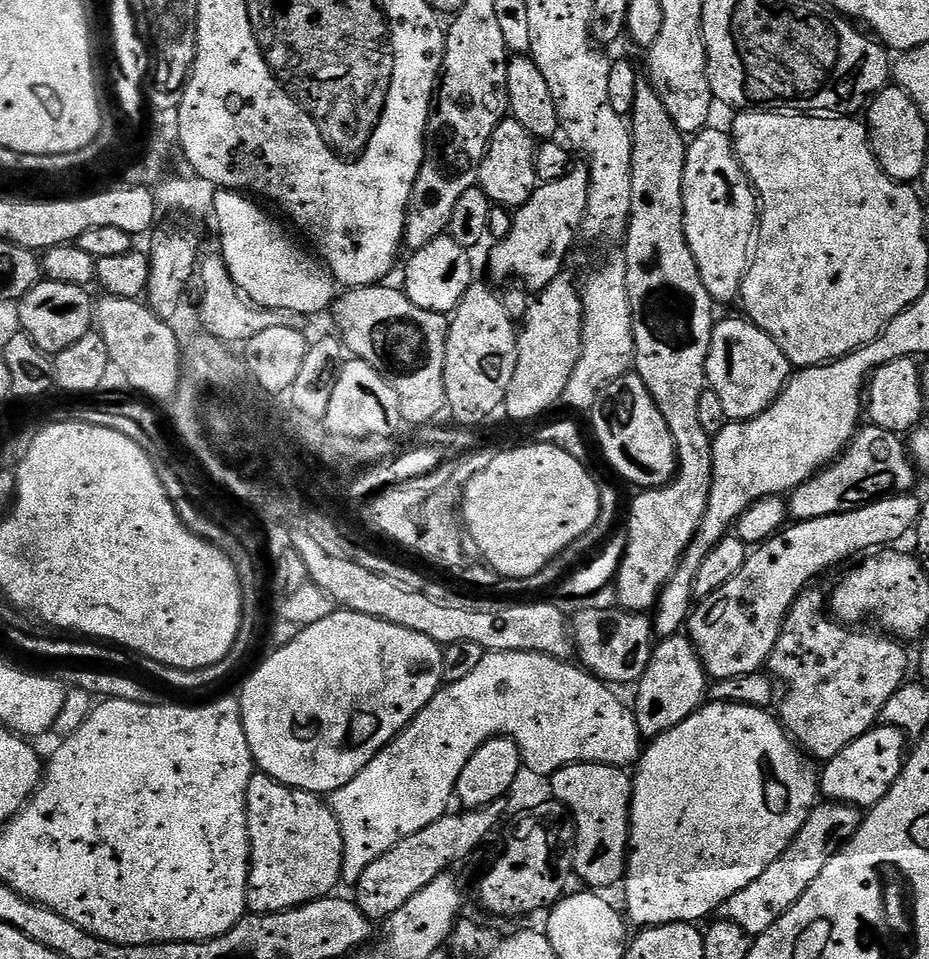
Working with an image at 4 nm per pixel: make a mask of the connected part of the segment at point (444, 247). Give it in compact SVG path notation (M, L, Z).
M445 234L434 238L434 242L415 249L409 256L412 257L404 268L402 291L410 298L410 302L414 302L414 306L422 306L422 310L445 314L455 312L466 290L474 283L469 249L458 246L458 242Z

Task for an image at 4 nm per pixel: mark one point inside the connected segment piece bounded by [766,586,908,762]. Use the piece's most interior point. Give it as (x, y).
(836, 678)

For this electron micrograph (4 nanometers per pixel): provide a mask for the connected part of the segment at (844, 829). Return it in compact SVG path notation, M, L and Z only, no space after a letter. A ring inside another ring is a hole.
M817 803L806 818L802 830L798 830L794 842L790 842L788 849L774 862L770 862L770 866L766 866L764 873L754 878L746 890L738 890L734 898L720 907L719 919L732 920L753 938L770 930L770 926L774 926L774 922L778 922L782 914L786 914L786 910L790 910L790 906L794 906L794 902L798 902L802 894L810 890L810 882L822 874L826 862L830 862L830 858L834 858L834 854L838 854L852 839L860 829L861 819L861 809L855 808L853 804Z

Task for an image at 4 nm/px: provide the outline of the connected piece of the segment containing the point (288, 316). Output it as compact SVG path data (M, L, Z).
M205 255L198 270L198 282L202 284L202 304L200 306L201 327L213 338L218 338L224 343L241 344L252 340L263 330L281 327L283 329L294 330L295 332L305 333L309 324L312 324L311 317L301 314L296 310L264 309L253 306L241 293L233 281L229 268L225 264L223 255Z

